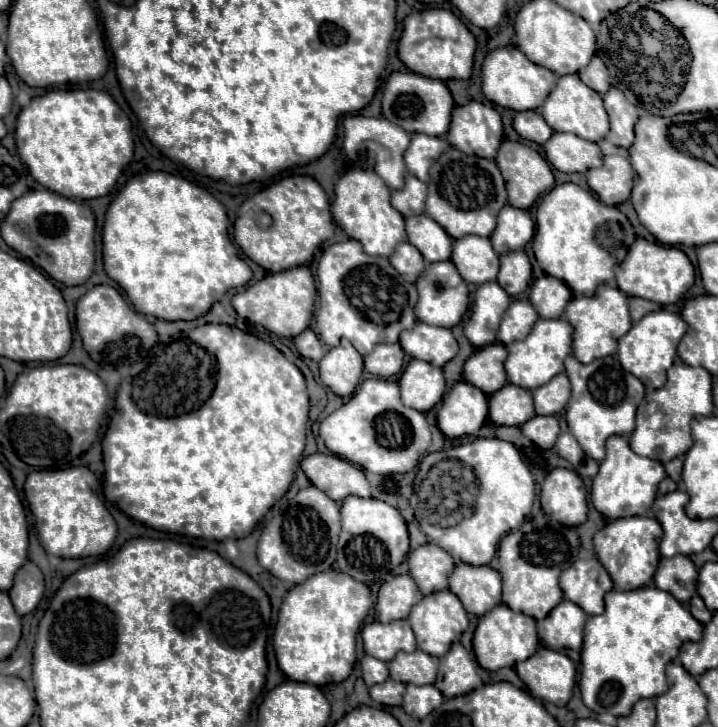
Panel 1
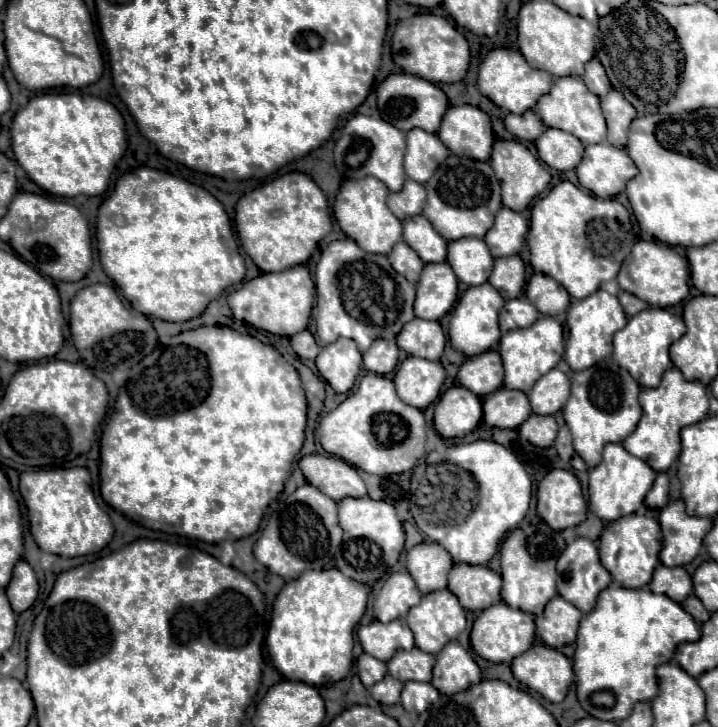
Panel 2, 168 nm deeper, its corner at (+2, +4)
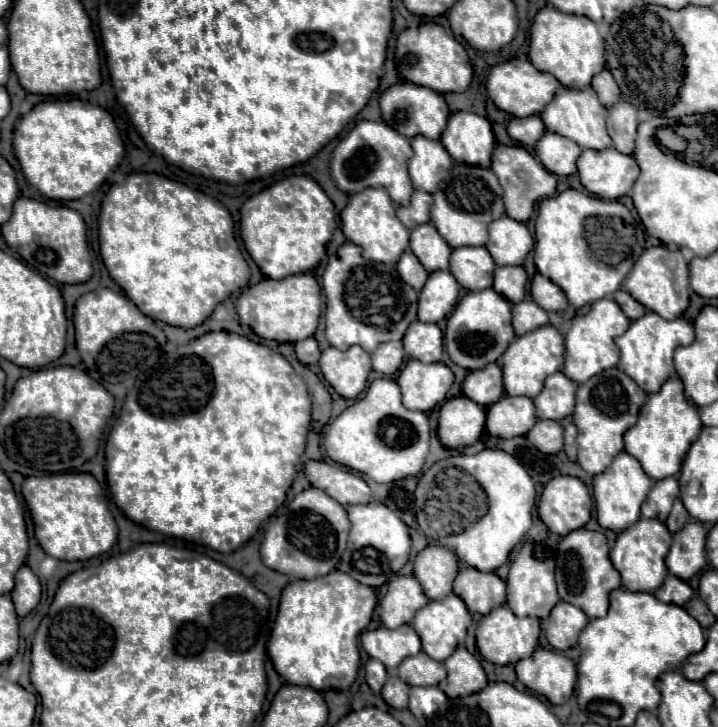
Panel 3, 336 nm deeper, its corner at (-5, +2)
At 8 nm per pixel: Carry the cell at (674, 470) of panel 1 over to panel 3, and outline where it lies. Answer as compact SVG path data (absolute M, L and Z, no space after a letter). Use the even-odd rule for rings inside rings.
M678 498L678 500L674 502L674 508L672 508L668 520L666 520L666 526L668 526L670 532L678 532L686 522L690 522L690 516L688 516L688 512L686 512L682 500Z

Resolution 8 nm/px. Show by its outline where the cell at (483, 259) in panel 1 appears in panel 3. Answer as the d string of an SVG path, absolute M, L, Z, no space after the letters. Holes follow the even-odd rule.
M484 246L454 248L450 256L450 272L466 290L484 290L492 286L496 262Z

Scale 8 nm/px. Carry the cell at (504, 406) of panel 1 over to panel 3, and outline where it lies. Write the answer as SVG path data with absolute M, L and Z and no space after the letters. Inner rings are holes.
M504 394L498 402L488 408L486 430L492 436L514 438L524 436L536 422L534 402L528 396L508 396Z

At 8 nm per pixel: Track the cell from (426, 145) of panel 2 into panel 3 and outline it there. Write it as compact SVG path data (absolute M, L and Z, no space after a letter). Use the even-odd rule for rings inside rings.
M414 136L410 140L414 156L408 162L408 172L414 188L434 194L438 182L446 178L452 168L452 158L440 140L430 140L426 136Z

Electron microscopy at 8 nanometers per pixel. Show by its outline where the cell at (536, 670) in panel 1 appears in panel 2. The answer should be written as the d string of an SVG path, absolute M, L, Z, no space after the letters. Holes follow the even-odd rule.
M533 644L523 656L517 656L511 662L511 670L523 686L549 702L561 702L573 682L569 658L545 644Z

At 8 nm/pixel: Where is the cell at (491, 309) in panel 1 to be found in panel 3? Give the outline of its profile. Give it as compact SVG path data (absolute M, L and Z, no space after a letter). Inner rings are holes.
M492 288L480 290L480 292L468 292L452 312L446 324L446 352L452 362L466 370L478 370L490 362L498 362L498 358L504 354L506 346L516 338L512 328L512 316L510 316L512 304L506 302L500 294L496 294Z

